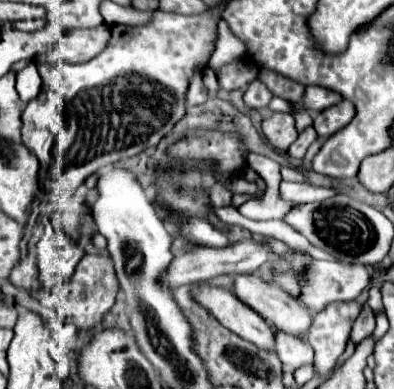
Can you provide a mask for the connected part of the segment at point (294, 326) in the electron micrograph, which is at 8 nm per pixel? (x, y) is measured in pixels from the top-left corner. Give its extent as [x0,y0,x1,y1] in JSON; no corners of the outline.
[234,273,312,335]

